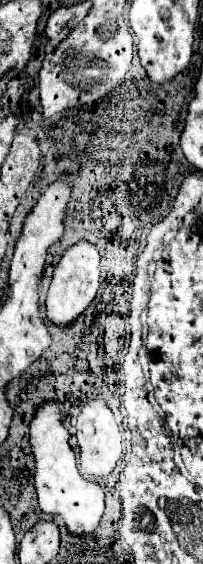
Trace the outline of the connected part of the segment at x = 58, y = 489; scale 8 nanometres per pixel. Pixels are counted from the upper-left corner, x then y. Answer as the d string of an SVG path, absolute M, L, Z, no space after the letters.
M47 399L35 409L35 415L29 421L29 443L35 457L35 491L43 513L61 517L73 535L93 533L105 511L103 489L99 483L89 481L79 473L75 453L69 445L69 431L63 425L61 409L55 399Z

